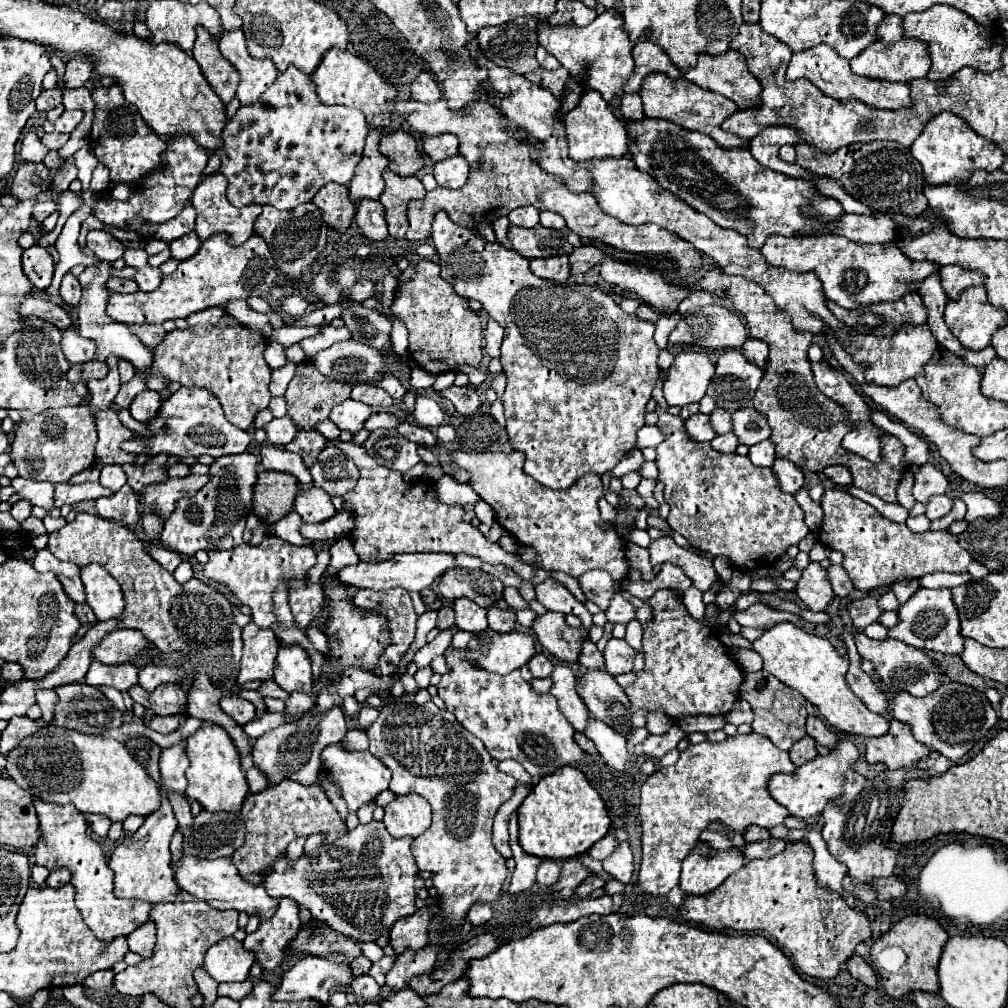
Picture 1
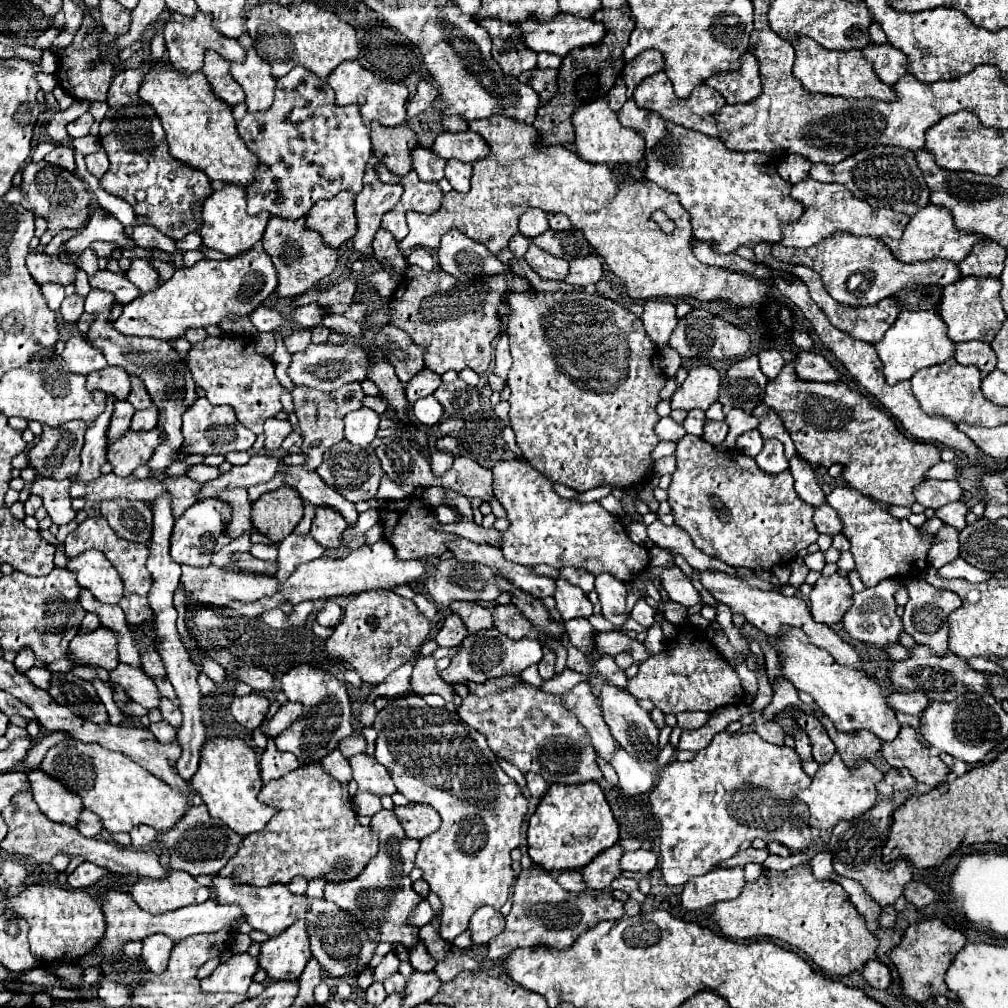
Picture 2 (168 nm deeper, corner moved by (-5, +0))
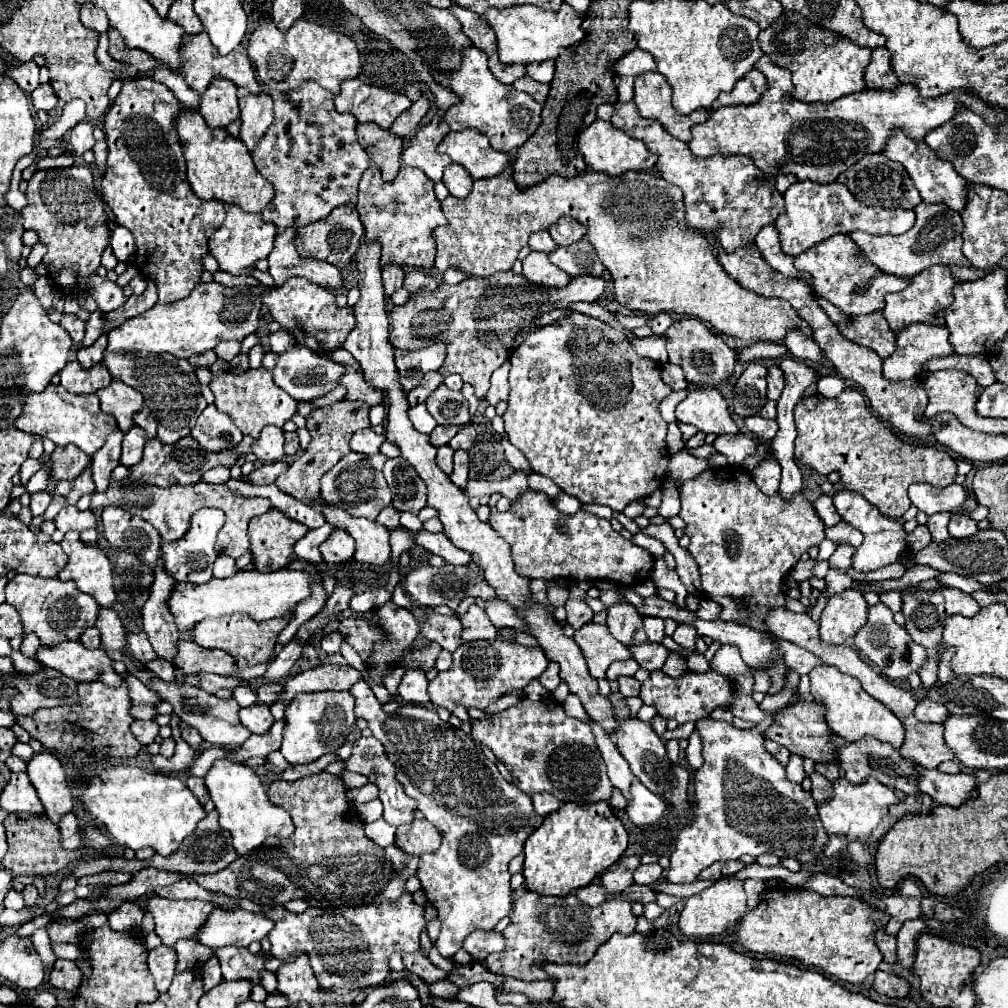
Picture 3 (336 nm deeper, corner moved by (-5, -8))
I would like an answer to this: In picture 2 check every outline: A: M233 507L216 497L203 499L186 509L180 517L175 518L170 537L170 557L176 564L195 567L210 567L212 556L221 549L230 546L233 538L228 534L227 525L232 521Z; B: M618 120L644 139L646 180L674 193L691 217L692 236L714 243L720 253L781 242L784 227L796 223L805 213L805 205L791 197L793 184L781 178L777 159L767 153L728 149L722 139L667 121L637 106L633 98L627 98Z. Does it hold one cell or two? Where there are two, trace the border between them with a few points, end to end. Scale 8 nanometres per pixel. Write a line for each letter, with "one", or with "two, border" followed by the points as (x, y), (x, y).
A: one
B: one

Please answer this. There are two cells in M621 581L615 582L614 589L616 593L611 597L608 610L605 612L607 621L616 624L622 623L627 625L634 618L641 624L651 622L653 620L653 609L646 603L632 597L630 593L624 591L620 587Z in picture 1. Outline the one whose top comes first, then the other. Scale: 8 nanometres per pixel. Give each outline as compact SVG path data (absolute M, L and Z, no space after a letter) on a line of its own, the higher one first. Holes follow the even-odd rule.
M621 581L615 582L614 589L616 593L620 593L625 599L628 599L632 605L634 605L634 609L636 609L636 619L641 624L645 624L646 622L651 622L653 620L653 609L646 603L646 601L642 601L639 599L636 599L636 597L632 597L630 593L627 591L624 591L622 587L620 587Z
M615 593L611 597L611 601L608 607L608 610L605 612L607 621L616 624L622 623L627 625L630 621L636 617L636 609L634 605L625 599L620 593Z

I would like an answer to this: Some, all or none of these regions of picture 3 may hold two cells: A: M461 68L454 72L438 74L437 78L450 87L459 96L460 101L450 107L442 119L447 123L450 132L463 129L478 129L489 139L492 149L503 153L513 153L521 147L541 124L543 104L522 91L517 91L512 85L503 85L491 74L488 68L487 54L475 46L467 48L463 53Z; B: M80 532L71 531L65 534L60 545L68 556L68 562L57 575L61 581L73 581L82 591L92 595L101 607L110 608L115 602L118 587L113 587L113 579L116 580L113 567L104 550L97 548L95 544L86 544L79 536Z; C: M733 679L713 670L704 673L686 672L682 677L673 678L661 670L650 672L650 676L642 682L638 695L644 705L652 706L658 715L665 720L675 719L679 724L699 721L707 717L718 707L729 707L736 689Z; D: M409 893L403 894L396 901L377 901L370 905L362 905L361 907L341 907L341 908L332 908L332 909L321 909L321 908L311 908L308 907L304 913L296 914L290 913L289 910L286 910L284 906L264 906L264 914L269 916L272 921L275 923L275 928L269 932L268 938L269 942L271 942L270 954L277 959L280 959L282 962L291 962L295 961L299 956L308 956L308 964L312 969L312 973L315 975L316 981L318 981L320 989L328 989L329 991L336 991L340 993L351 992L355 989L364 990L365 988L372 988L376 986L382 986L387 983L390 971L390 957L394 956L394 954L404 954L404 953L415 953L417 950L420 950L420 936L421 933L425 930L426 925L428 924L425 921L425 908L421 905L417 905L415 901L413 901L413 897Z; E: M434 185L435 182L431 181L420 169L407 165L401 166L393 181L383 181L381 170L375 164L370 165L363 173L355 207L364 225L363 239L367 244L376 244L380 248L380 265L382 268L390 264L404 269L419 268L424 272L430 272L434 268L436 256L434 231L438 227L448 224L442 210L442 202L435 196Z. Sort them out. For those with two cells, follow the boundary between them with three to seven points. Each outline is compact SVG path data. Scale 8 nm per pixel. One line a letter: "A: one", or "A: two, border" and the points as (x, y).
A: one
B: one
C: one
D: one
E: one

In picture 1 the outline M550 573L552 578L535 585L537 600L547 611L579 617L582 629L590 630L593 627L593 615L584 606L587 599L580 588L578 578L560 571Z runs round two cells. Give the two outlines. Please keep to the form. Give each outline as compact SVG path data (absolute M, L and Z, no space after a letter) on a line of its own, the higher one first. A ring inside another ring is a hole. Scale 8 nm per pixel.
M552 571L552 578L563 583L564 586L578 599L583 605L586 603L587 599L580 588L579 581L577 577L571 577L571 575L566 575L560 571Z
M554 578L547 579L535 585L535 592L537 600L546 607L547 611L579 617L582 629L590 630L593 627L593 615L560 581Z

